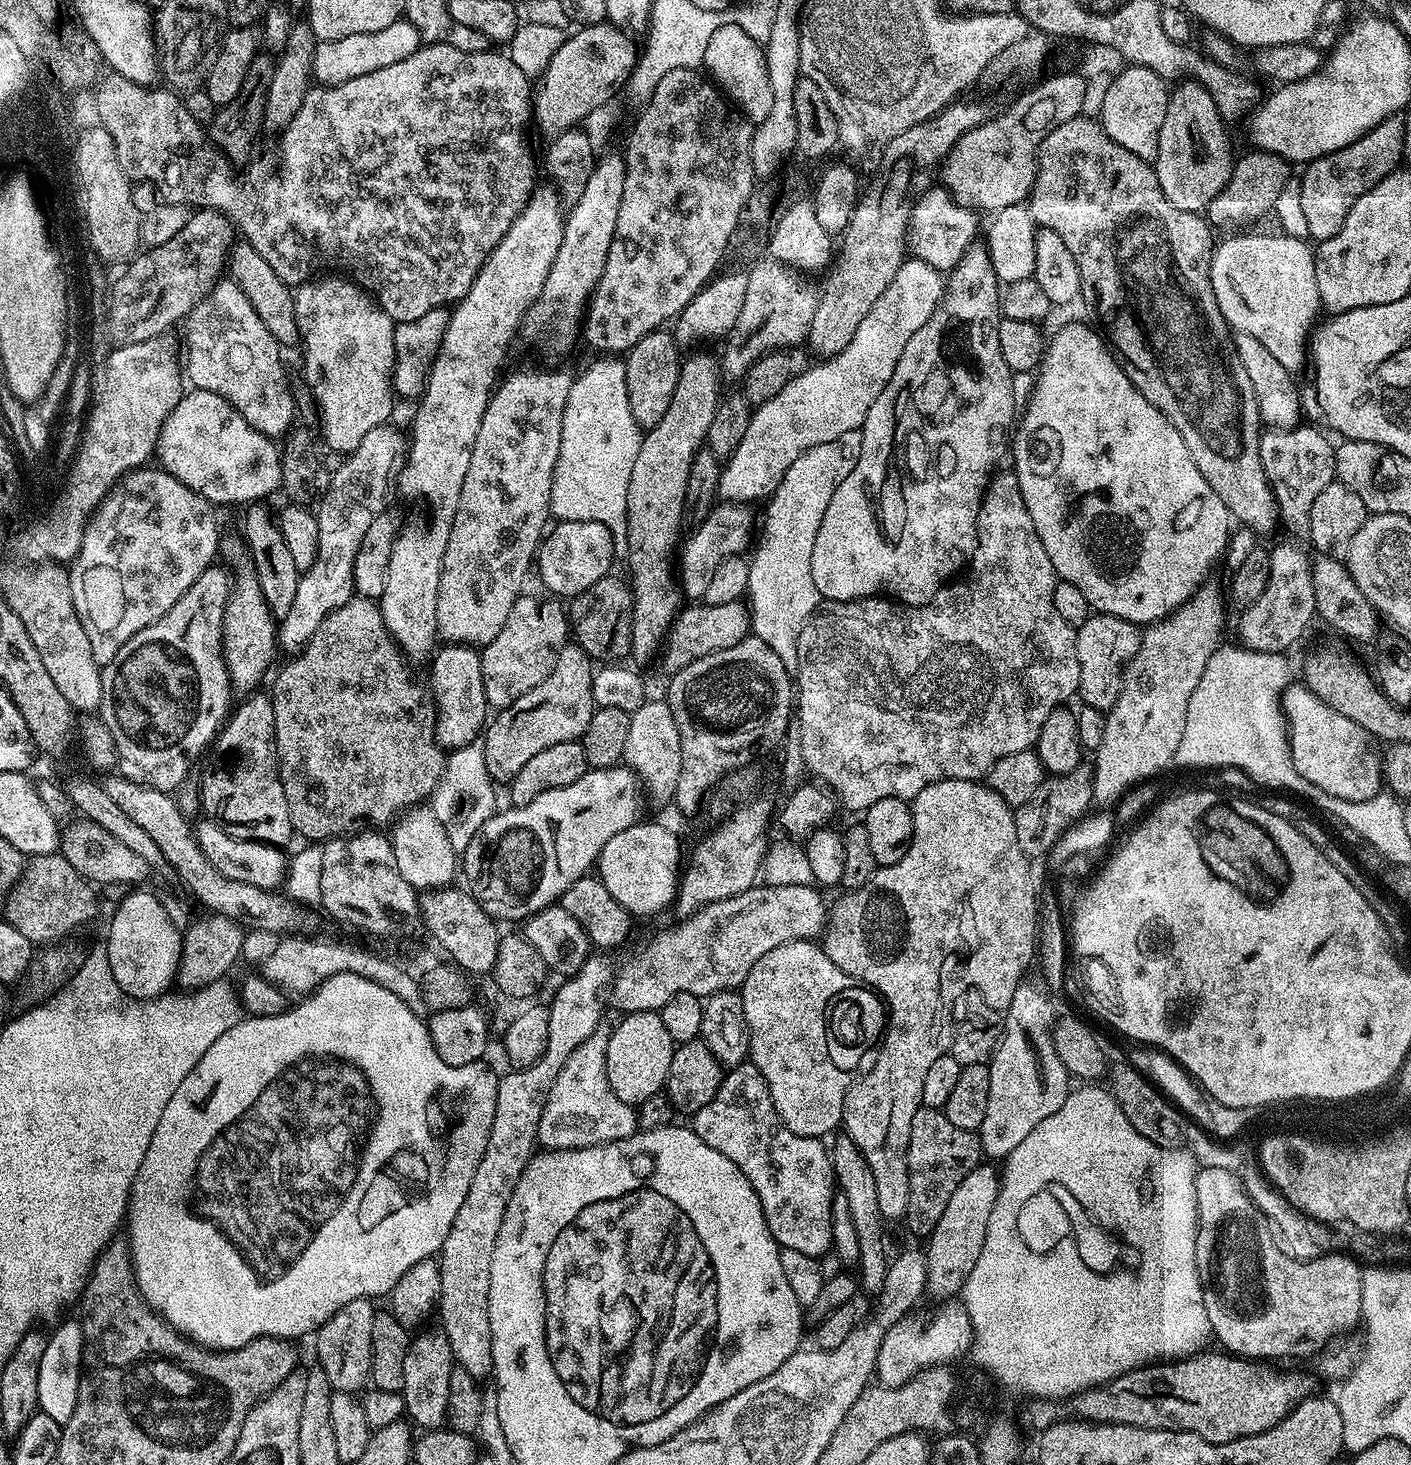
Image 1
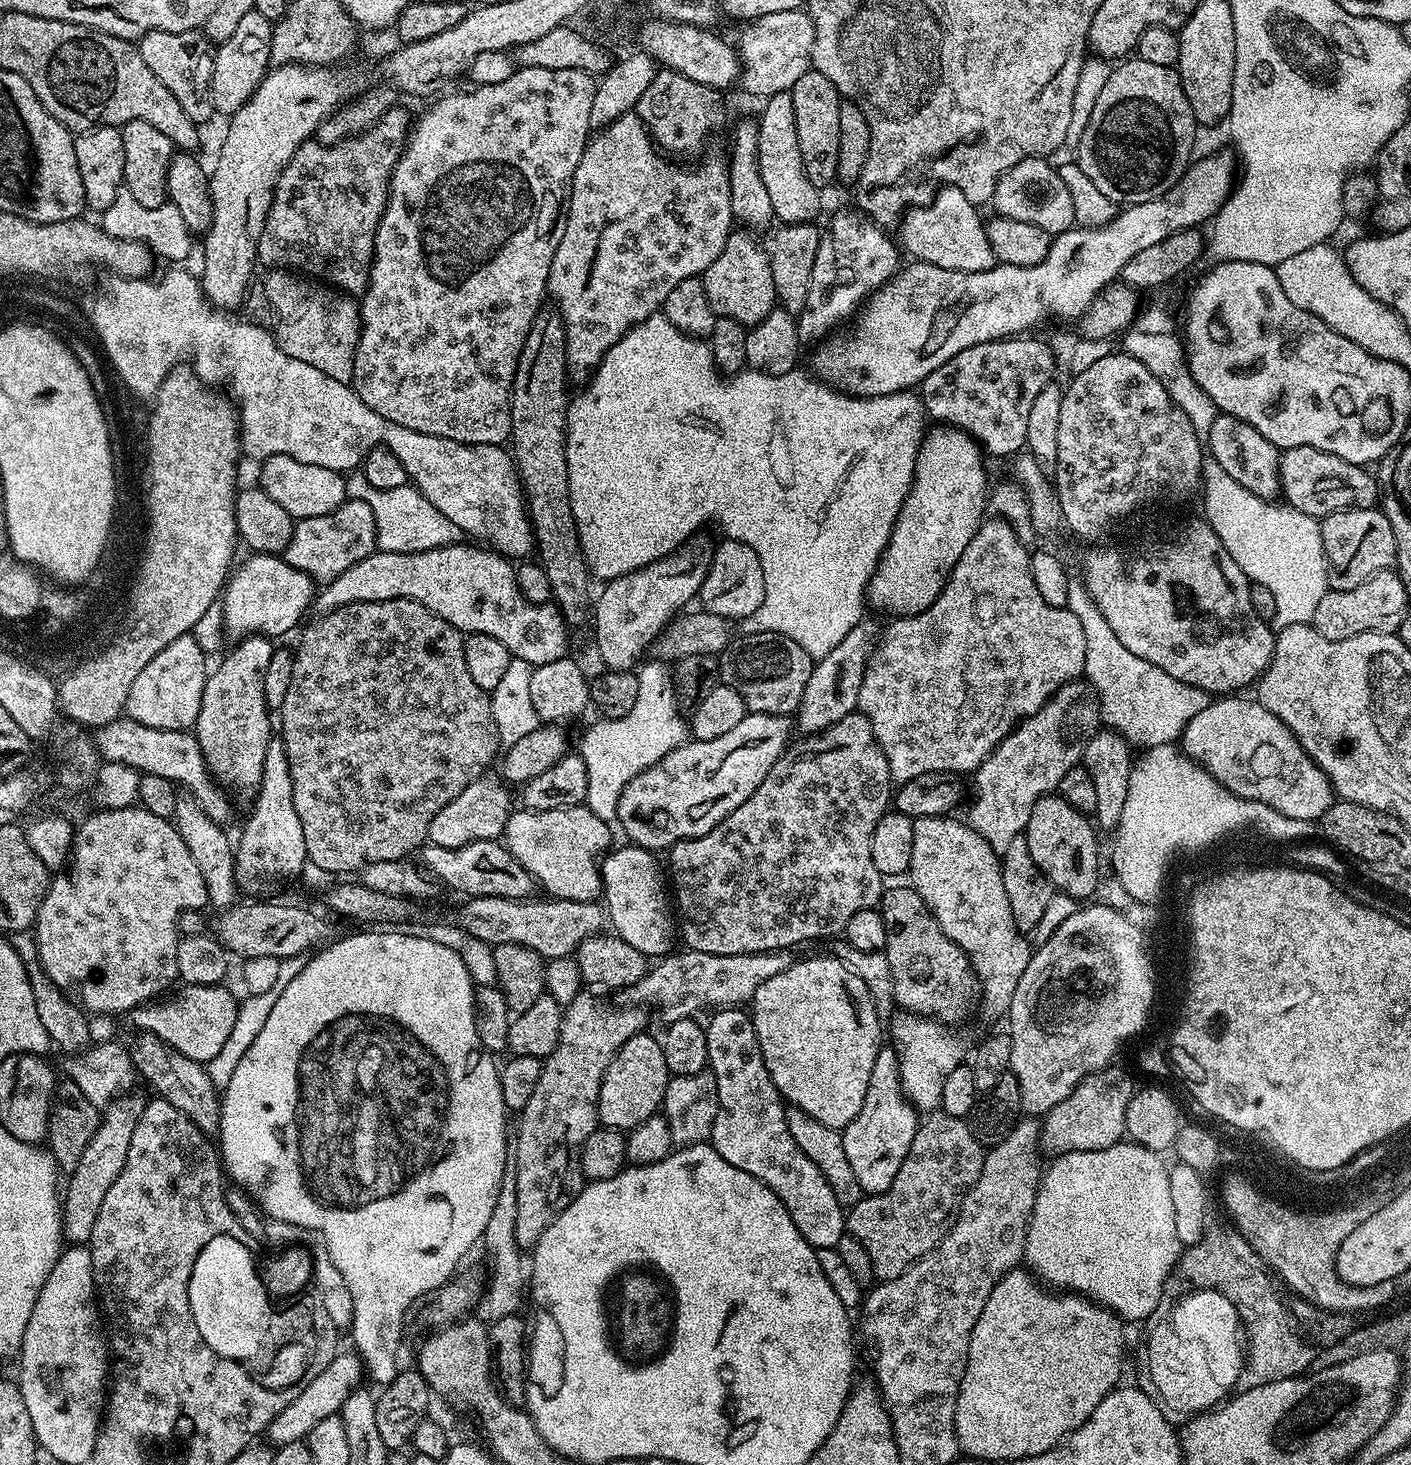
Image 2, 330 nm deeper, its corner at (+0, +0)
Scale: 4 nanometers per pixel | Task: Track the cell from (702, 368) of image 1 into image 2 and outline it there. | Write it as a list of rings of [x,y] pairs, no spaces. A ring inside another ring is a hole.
[[[748,230],[729,232],[722,254],[710,262],[702,277],[706,286],[706,298],[710,298],[710,306],[716,315],[734,318],[734,322],[745,326],[762,322],[762,318],[766,318],[766,314],[772,312],[778,304],[768,252],[760,249],[759,242],[752,236],[755,235]]]

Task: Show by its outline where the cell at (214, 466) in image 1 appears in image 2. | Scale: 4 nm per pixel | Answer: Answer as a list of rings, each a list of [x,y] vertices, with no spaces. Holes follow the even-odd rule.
[[[278,454],[268,457],[259,468],[259,487],[263,488],[266,494],[270,494],[270,498],[274,498],[274,502],[278,502],[278,506],[282,506],[282,510],[286,510],[286,514],[290,514],[293,521],[330,514],[348,499],[345,477],[334,470],[326,470],[326,466],[314,466],[298,462],[298,458]]]

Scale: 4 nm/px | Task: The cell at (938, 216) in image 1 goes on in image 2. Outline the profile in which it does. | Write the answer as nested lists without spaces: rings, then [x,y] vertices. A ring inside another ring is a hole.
[[[1031,156],[997,176],[990,201],[991,207],[996,207],[995,215],[1014,218],[1018,222],[1030,222],[1049,234],[1067,232],[1073,227],[1077,219],[1070,190],[1066,190],[1059,171],[1048,163],[1047,159]]]

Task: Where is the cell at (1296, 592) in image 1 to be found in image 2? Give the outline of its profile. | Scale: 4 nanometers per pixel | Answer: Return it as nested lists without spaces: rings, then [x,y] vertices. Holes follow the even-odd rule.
[[[1218,414],[1214,422],[1210,422],[1210,430],[1206,434],[1206,452],[1230,478],[1234,478],[1242,486],[1246,486],[1249,496],[1256,496],[1265,502],[1272,502],[1281,495],[1280,491],[1280,454],[1276,448],[1254,426],[1242,422],[1233,416]]]

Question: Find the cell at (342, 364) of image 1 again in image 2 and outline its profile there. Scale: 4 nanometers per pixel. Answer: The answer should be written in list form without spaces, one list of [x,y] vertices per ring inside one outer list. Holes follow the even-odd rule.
[[[272,270],[267,275],[262,283],[275,312],[274,335],[279,348],[290,358],[298,358],[298,362],[310,362],[330,378],[351,381],[360,337],[357,301],[335,287],[313,282],[292,270]]]

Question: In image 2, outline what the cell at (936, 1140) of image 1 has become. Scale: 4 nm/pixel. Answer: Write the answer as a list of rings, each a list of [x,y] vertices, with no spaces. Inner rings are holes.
[[[937,1110],[917,1123],[914,1142],[890,1190],[865,1195],[846,1212],[847,1235],[866,1246],[877,1281],[898,1278],[914,1261],[936,1248],[952,1227],[961,1199],[982,1174],[985,1151],[985,1145],[974,1138],[967,1119]]]

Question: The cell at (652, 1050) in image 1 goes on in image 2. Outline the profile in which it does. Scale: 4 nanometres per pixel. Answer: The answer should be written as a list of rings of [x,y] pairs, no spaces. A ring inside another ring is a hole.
[[[639,1032],[614,1054],[600,1087],[600,1124],[606,1128],[627,1130],[657,1115],[664,1103],[664,1091],[670,1079],[662,1046],[654,1035]]]

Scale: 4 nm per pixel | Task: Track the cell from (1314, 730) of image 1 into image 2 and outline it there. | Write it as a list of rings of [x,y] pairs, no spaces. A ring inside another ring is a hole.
[[[1228,694],[1223,698],[1213,699],[1206,706],[1206,710],[1202,710],[1199,714],[1194,714],[1194,718],[1190,718],[1190,722],[1184,727],[1182,733],[1182,751],[1185,756],[1191,756],[1193,760],[1202,768],[1206,768],[1208,773],[1214,777],[1219,784],[1226,789],[1227,792],[1232,792],[1236,796],[1240,796],[1243,800],[1257,800],[1266,806],[1270,806],[1274,810],[1278,810],[1278,814],[1286,814],[1286,818],[1298,818],[1299,820],[1310,820],[1313,822],[1319,821],[1324,815],[1326,809],[1334,803],[1334,793],[1332,784],[1328,780],[1328,775],[1319,768],[1319,766],[1304,753],[1304,748],[1294,738],[1294,734],[1279,718],[1270,710],[1266,710],[1255,699],[1239,700],[1241,697],[1236,694]]]

